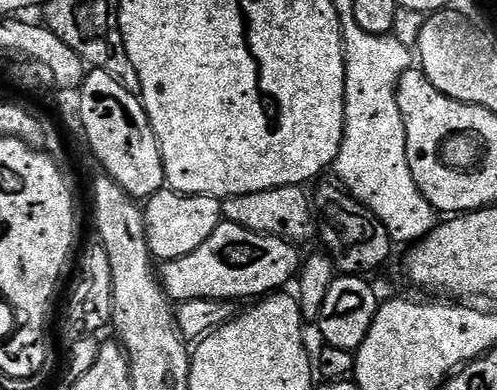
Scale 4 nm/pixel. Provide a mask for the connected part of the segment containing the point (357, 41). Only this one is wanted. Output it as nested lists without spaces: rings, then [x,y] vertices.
[[[347,27],[343,31],[343,54],[347,64],[345,123],[333,173],[343,180],[342,188],[387,228],[396,246],[410,246],[427,237],[437,224],[436,209],[421,195],[413,183],[413,171],[409,171],[405,119],[401,119],[395,94],[395,84],[406,69],[412,68],[412,50],[392,35],[382,37]]]

